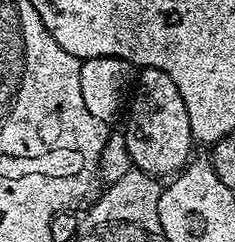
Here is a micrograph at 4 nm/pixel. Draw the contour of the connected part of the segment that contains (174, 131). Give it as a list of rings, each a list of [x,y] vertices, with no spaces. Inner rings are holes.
[[[153,67],[143,68],[135,76],[134,90],[130,96],[130,102],[126,107],[128,124],[124,127],[124,147],[132,158],[131,166],[137,171],[145,171],[147,175],[157,177],[172,177],[177,174],[189,162],[188,150],[194,146],[192,130],[190,129],[190,117],[186,109],[186,101],[182,101],[182,93],[178,93],[178,85],[162,73],[162,69]]]

